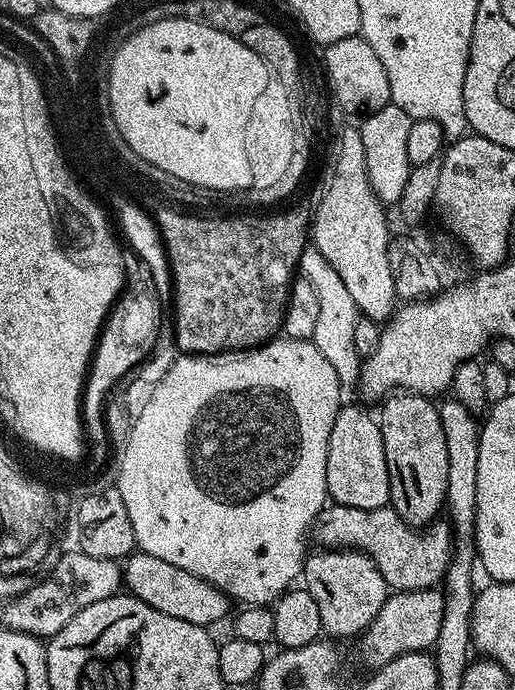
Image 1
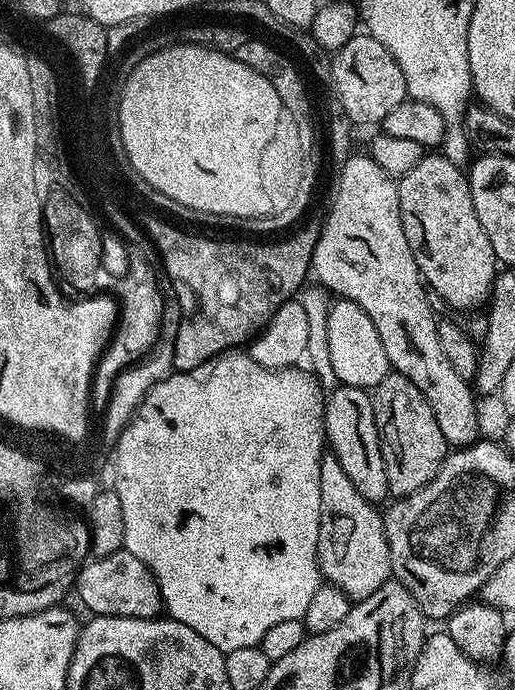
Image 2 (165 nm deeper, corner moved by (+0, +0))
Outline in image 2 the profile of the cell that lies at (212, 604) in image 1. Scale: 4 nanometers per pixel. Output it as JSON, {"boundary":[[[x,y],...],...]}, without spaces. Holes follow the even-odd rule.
{"boundary":[[[121,550],[88,561],[89,564],[85,563],[76,575],[74,592],[80,595],[81,602],[89,608],[92,616],[125,616],[151,620],[161,615],[165,605],[156,576],[134,554]]]}

